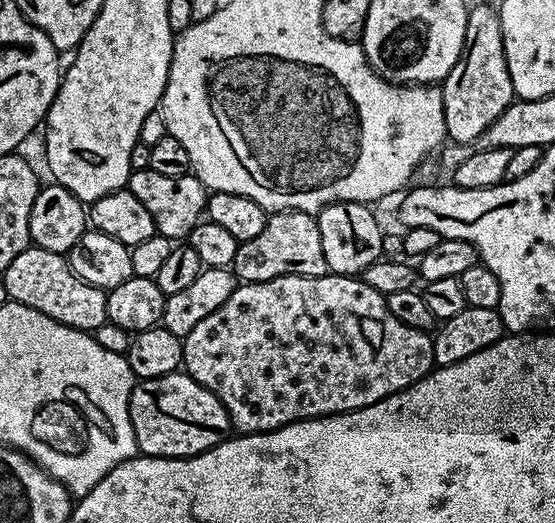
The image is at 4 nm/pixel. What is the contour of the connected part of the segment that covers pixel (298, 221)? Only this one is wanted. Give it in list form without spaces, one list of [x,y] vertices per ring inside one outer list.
[[[273,212],[258,238],[239,241],[231,267],[237,281],[245,284],[266,282],[283,276],[327,276],[322,234],[318,234],[316,216],[310,212]]]

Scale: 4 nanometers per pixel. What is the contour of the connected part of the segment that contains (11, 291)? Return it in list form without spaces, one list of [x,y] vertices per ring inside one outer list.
[[[29,246],[2,274],[2,282],[8,291],[9,301],[30,306],[42,314],[57,320],[59,324],[65,324],[71,328],[77,328],[79,332],[95,333],[98,326],[108,323],[106,314],[107,291],[72,272],[67,259],[59,252],[42,250],[35,246]]]

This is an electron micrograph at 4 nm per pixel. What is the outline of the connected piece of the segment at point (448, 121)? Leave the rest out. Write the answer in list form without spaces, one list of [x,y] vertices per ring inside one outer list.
[[[480,4],[469,7],[462,54],[454,62],[454,70],[442,81],[440,88],[444,107],[444,131],[454,144],[473,144],[514,103],[510,70],[504,53],[500,29],[500,13],[495,7]]]

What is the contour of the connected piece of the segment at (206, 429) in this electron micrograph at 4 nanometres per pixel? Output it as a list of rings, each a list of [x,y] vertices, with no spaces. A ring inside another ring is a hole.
[[[183,370],[133,383],[128,409],[137,449],[146,456],[197,456],[229,439],[233,431],[220,399]]]

